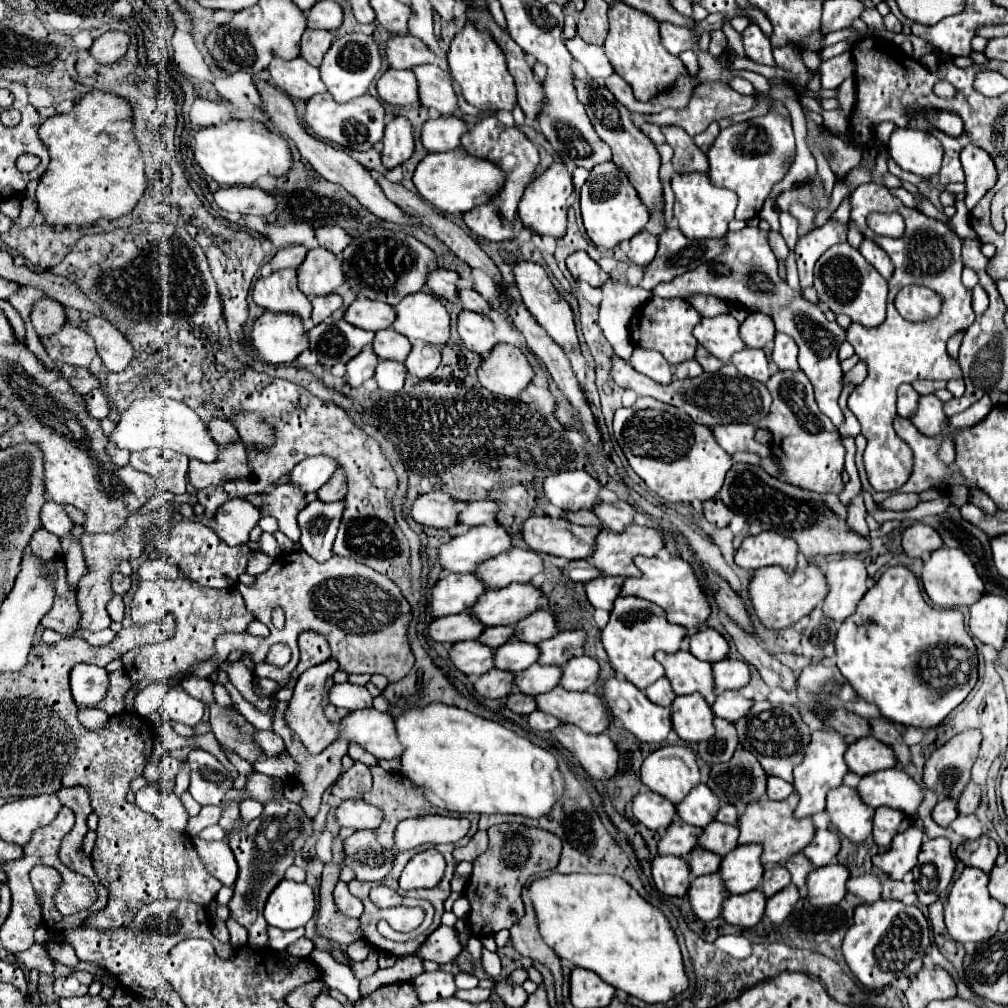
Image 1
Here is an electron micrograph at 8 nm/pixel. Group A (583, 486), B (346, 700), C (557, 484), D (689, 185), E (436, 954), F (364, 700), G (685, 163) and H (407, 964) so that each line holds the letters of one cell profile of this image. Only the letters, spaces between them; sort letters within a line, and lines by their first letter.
A C
B F
D
E
G
H

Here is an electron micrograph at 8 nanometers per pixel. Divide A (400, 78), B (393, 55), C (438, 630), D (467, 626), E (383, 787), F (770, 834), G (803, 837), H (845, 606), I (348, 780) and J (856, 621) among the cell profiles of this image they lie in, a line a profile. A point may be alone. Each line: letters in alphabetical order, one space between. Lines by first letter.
A
B
C D
E
F G
H
I
J

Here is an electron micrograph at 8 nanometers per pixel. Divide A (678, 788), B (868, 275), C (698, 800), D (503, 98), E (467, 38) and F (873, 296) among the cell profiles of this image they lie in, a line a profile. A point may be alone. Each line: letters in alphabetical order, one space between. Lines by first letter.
A
B F
C
D E

